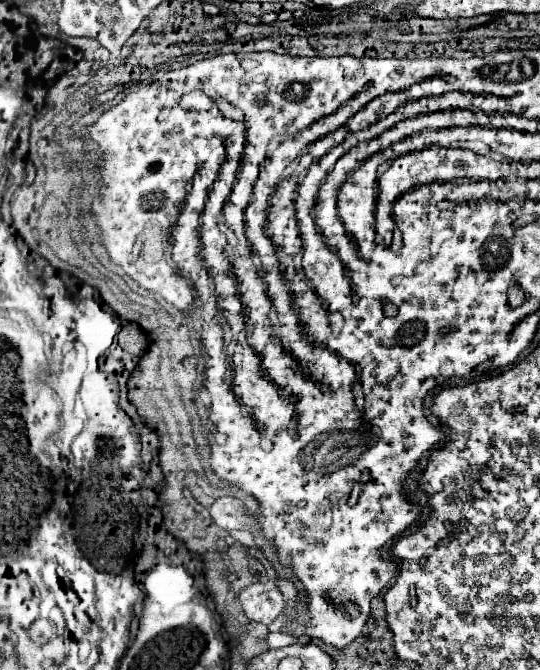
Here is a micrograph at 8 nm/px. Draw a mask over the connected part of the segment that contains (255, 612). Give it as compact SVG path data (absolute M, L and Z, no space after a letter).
M261 559L264 567L268 571L269 580L265 583L256 583L240 592L240 602L244 606L244 612L250 620L270 624L278 618L285 607L285 601L278 590L272 565Z

